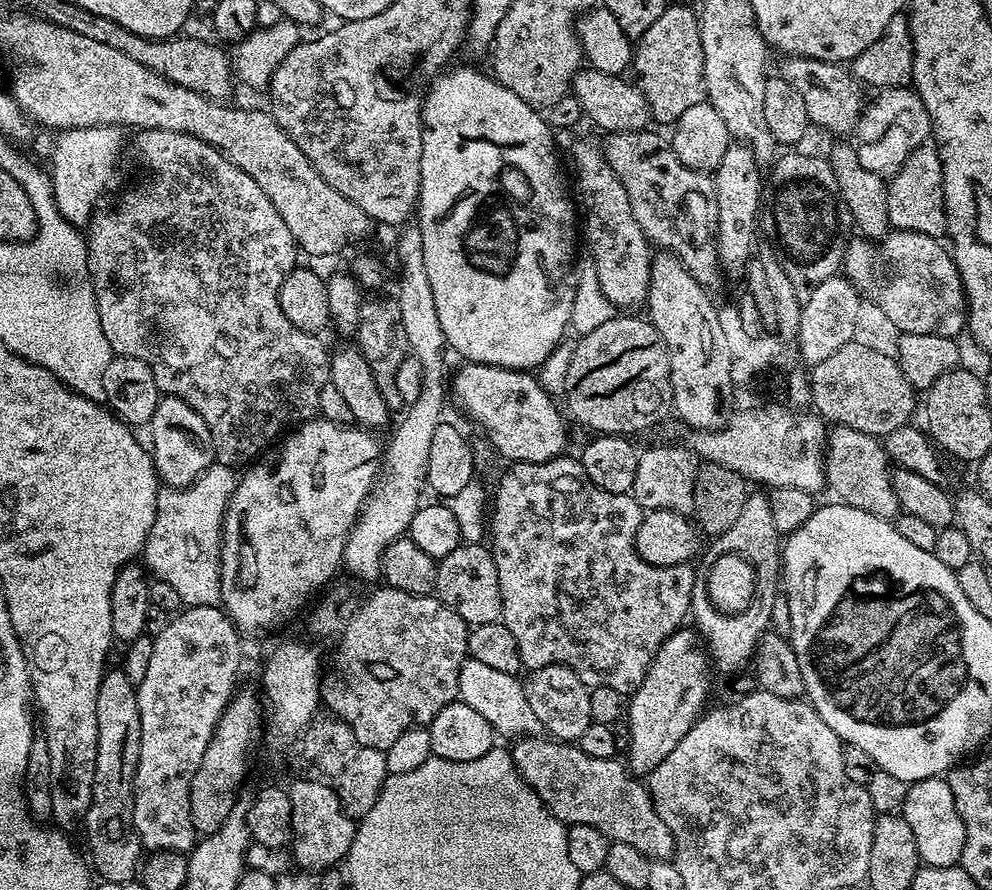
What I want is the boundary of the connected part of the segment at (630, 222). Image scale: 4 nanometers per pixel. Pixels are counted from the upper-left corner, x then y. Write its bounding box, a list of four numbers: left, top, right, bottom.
[572,144,653,306]

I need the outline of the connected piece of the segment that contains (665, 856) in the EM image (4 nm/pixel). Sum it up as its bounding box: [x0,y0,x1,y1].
[510,738,676,860]

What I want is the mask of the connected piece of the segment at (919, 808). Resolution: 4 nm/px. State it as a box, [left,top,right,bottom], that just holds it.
[902,776,966,868]

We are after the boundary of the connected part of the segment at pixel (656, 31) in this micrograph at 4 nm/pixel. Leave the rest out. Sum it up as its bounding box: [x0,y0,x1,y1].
[630,3,706,126]

